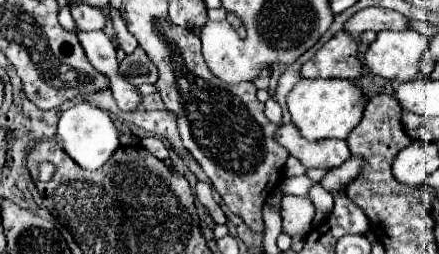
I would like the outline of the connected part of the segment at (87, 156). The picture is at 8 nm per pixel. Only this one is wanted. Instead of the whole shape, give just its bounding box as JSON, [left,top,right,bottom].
[57,101,121,171]

